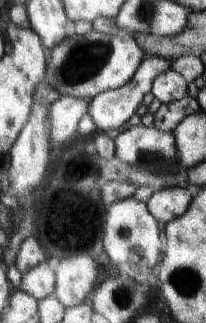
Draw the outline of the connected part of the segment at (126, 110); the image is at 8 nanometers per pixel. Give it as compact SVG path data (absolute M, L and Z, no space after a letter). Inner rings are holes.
M161 56L146 57L140 69L136 71L135 77L127 85L117 89L107 90L91 99L88 105L88 114L93 118L98 131L106 132L126 128L129 120L136 114L140 105L143 104L144 96L151 92L152 83L155 81L155 78L161 72L165 72L170 65L171 62L165 58L161 58Z

